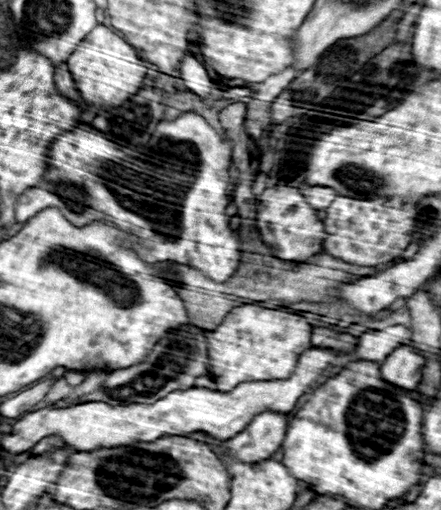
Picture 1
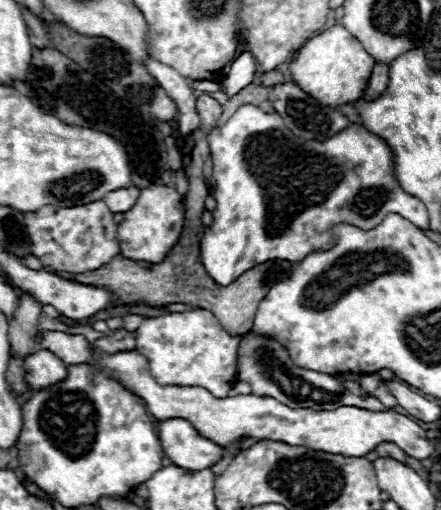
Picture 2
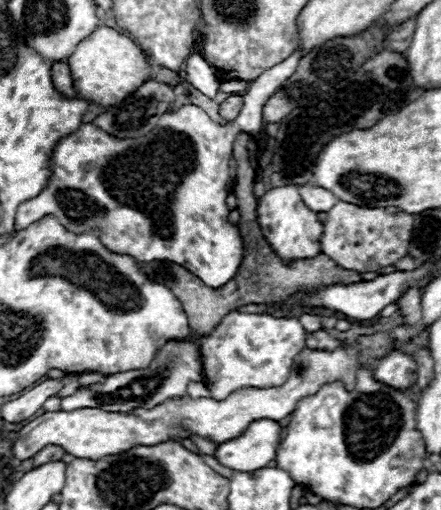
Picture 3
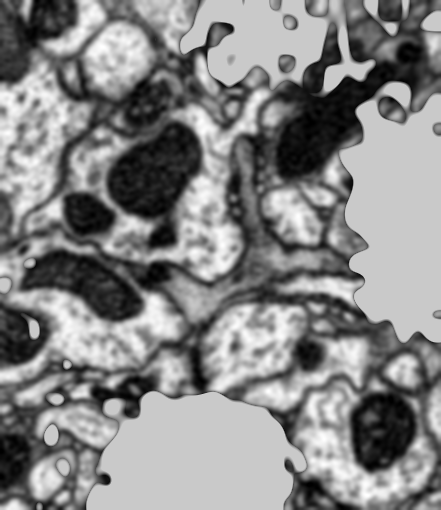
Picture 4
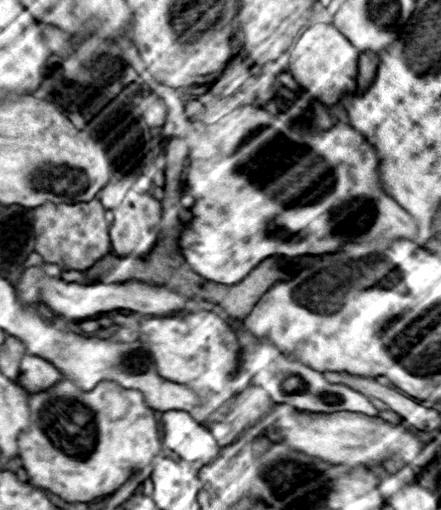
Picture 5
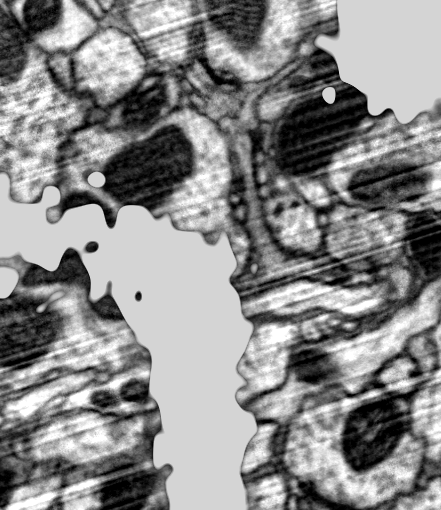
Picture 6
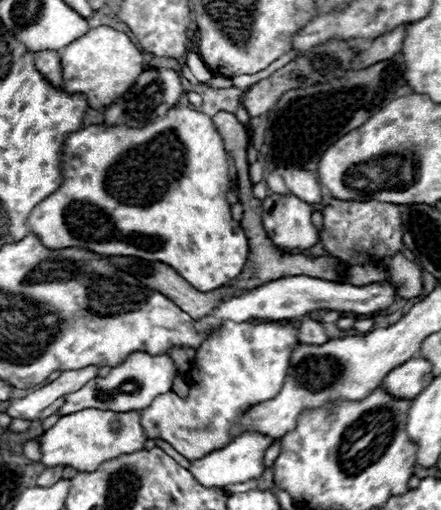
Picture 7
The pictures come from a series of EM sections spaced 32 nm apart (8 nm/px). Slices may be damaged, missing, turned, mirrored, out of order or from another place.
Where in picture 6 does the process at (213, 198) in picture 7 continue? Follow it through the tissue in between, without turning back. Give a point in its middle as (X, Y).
(160, 194)

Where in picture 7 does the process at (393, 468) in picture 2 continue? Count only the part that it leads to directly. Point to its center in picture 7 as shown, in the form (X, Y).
(37, 509)

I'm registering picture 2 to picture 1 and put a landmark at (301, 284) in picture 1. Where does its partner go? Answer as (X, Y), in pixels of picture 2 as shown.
(143, 288)

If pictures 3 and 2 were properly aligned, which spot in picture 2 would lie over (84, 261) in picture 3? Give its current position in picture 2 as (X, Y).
(356, 261)

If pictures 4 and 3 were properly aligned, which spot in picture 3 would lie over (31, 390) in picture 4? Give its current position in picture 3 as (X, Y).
(23, 401)

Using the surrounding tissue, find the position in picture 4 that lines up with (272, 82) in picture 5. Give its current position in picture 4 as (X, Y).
(172, 76)

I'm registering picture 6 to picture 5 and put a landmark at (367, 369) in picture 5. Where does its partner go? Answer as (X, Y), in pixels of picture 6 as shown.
(67, 363)

